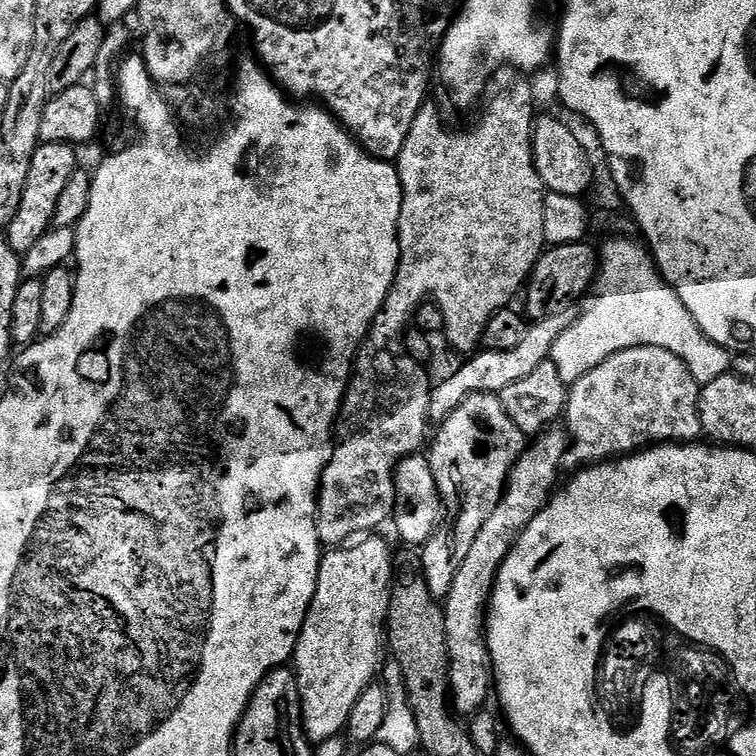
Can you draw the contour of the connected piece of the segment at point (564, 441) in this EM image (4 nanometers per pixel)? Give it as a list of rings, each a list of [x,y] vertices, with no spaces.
[[[549,426],[535,437],[520,454],[520,460],[510,470],[504,497],[498,502],[494,514],[486,518],[478,538],[470,546],[458,574],[454,574],[454,586],[443,597],[442,607],[446,622],[446,650],[448,651],[448,683],[450,703],[461,717],[471,718],[485,707],[488,695],[494,692],[492,656],[488,652],[486,613],[492,599],[492,587],[498,570],[516,544],[516,540],[534,522],[534,518],[547,505],[557,487],[556,479],[562,473],[564,456],[568,453],[569,438],[563,427]]]

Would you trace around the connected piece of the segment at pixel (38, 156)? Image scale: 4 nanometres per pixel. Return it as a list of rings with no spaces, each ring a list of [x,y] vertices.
[[[50,142],[41,144],[30,161],[30,175],[26,178],[26,190],[22,190],[22,202],[18,205],[18,214],[8,223],[6,238],[10,246],[18,253],[26,253],[37,245],[38,240],[47,232],[51,232],[54,225],[54,210],[58,208],[58,197],[66,182],[70,182],[70,174],[78,171],[76,164],[77,149],[70,144]]]

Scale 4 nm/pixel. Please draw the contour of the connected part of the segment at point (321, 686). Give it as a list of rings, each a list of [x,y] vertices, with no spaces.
[[[380,534],[369,535],[351,546],[325,551],[320,557],[314,598],[308,607],[294,653],[294,671],[300,687],[300,715],[304,718],[304,733],[313,745],[341,735],[347,729],[354,702],[362,698],[381,671],[380,651],[386,648],[386,617],[392,593],[393,563],[394,548]]]

